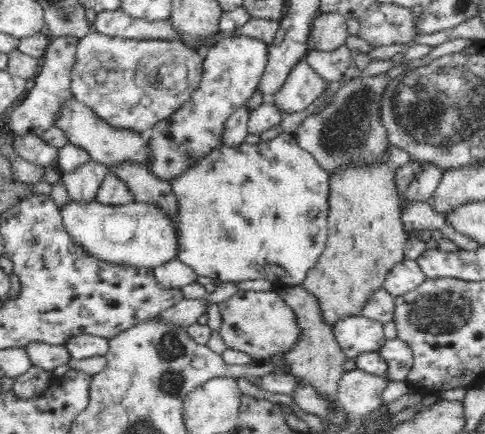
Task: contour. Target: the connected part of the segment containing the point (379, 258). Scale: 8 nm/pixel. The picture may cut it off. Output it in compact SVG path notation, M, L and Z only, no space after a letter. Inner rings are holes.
M389 153L371 166L349 166L329 176L328 240L322 256L307 274L301 285L315 296L321 305L323 319L329 327L335 327L342 319L362 316L365 304L373 294L384 286L387 274L403 262L405 243L409 239L402 221L404 202L401 200L394 181L397 168L392 166Z

